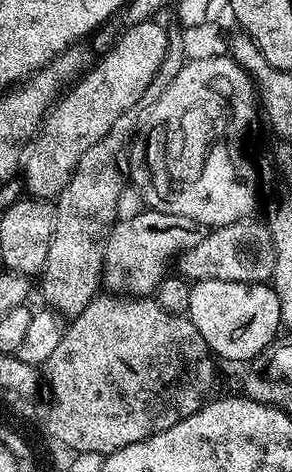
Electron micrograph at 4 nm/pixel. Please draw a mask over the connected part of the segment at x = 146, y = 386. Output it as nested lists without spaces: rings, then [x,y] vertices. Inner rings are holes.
[[[118,292],[106,293],[100,293],[92,299],[81,313],[74,315],[70,319],[69,325],[64,329],[61,336],[61,344],[57,344],[53,356],[49,356],[49,360],[45,364],[45,382],[46,385],[47,382],[51,385],[49,397],[53,406],[51,430],[54,431],[55,435],[58,435],[58,438],[62,438],[62,441],[66,442],[75,454],[97,452],[106,456],[114,450],[125,448],[129,444],[137,444],[157,432],[165,432],[169,428],[173,428],[173,424],[193,416],[193,412],[201,409],[204,402],[208,401],[216,393],[216,359],[212,355],[209,344],[205,344],[205,336],[201,336],[201,332],[197,332],[197,328],[192,324],[190,318],[173,312],[165,312],[165,308],[161,308],[159,301],[151,296],[128,296]]]

